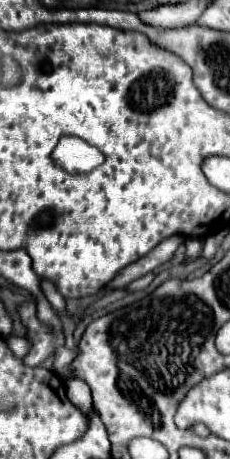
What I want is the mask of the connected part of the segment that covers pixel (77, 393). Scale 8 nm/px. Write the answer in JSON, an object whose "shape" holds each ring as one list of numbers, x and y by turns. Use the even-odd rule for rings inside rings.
{"shape":[[72,378,72,380,68,380,66,382,66,394,68,394,68,398,72,400,72,404,76,406,76,408,80,408,82,412,92,412,94,408,92,408,92,394,90,394,90,388,86,386,86,382,84,380,80,380,80,378]]}

